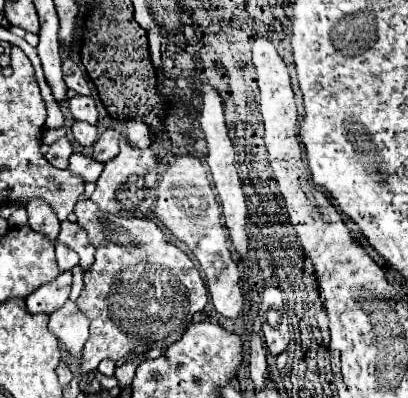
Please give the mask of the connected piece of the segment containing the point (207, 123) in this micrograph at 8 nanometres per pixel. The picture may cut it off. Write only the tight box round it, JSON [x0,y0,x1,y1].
[202,84,248,258]

